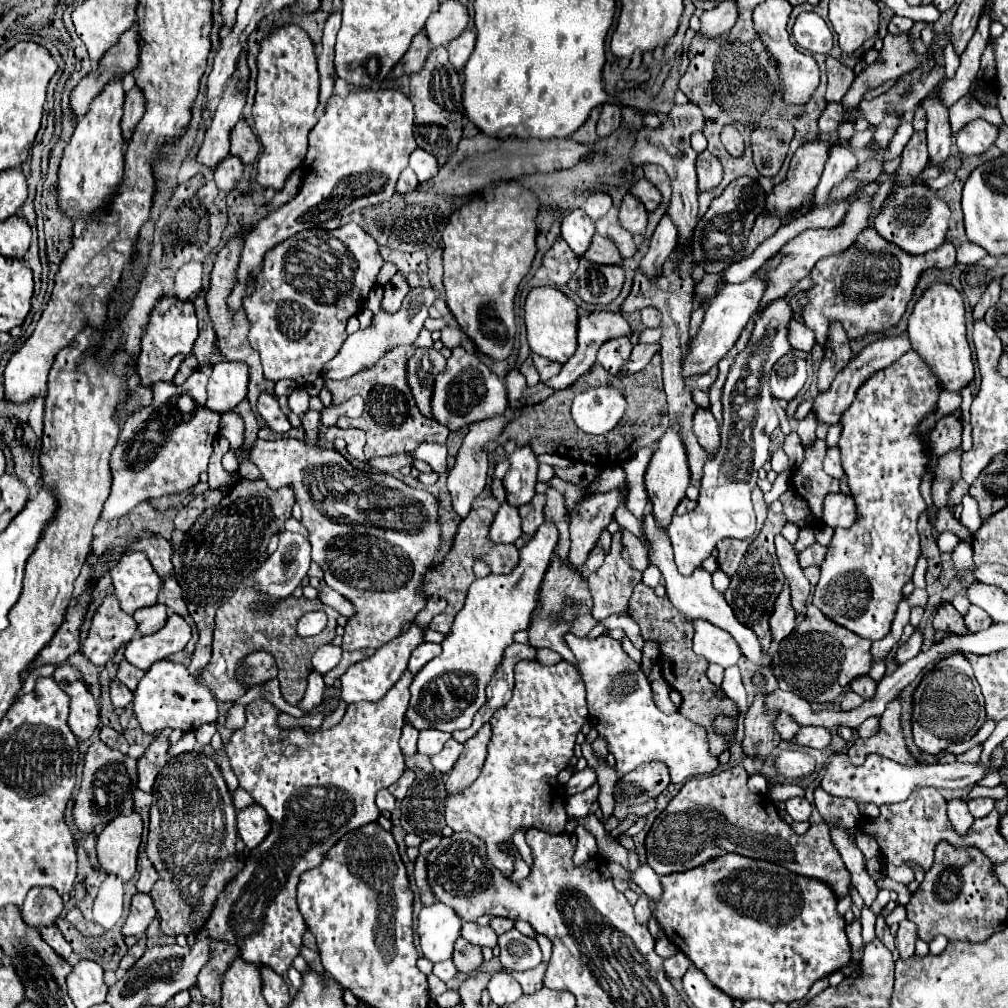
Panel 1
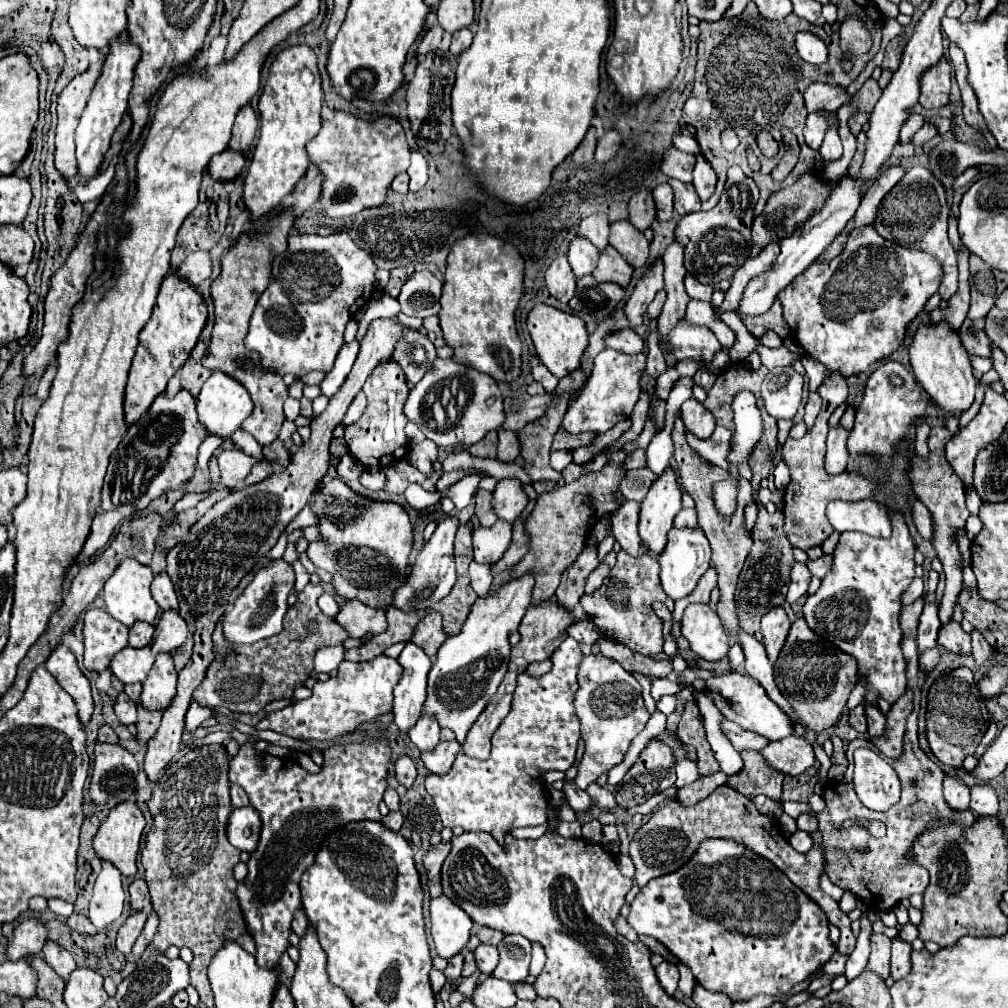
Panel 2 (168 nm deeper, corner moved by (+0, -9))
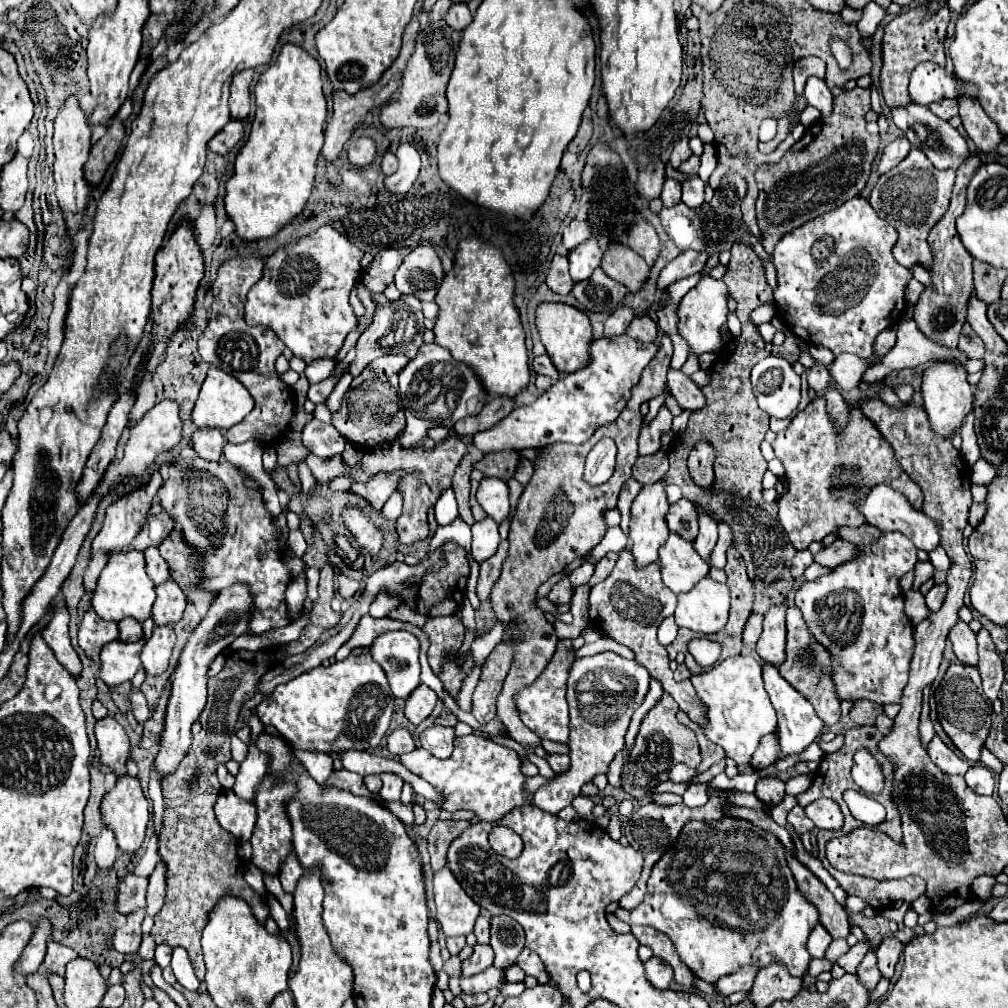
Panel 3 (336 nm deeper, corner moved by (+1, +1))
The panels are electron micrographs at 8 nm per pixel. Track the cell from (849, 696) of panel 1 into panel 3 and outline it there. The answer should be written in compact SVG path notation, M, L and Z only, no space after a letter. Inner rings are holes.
M855 702L851 708L851 720L857 726L873 726L877 716L883 712L883 706L873 704L873 702Z

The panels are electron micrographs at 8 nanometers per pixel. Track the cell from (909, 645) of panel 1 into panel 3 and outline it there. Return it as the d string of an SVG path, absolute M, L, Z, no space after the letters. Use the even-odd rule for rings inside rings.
M945 582L935 584L935 586L927 592L927 596L925 596L925 600L927 600L927 608L929 608L931 612L937 612L937 610L941 608L943 600L945 600L945 594L947 594L947 584L945 584Z

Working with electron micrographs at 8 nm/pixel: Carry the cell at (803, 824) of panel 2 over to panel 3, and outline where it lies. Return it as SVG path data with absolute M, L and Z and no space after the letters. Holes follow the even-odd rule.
M819 798L813 804L805 808L807 816L815 822L817 828L827 828L827 830L839 830L843 826L843 812L837 806L837 802L829 798Z

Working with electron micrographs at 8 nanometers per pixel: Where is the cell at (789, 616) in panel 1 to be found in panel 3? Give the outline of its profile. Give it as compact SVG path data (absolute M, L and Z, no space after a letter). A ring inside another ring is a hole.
M773 606L765 614L763 632L757 642L757 654L763 662L781 666L785 662L785 606Z

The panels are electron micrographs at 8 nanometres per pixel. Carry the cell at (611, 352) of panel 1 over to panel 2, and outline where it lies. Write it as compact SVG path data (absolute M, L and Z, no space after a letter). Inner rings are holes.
M604 348L594 358L594 368L588 378L586 388L580 392L578 400L566 410L562 426L570 434L582 432L608 432L618 422L626 420L632 414L634 404L640 396L640 374L644 370L646 354L622 354L612 348Z

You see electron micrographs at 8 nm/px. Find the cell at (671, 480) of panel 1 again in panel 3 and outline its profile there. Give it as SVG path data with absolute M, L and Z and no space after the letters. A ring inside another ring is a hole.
M657 482L641 488L631 504L631 524L629 540L631 554L637 568L657 562L659 548L669 538L669 528L665 528L665 512L669 510L665 484Z

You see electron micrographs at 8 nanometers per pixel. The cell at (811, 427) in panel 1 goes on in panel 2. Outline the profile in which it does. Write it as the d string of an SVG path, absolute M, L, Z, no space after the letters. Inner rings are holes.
M810 392L810 398L808 398L806 408L804 408L804 410L806 410L806 414L804 414L804 422L806 422L808 430L812 430L812 426L814 426L814 420L816 420L816 416L818 416L820 404L822 404L820 396L818 396L816 392Z

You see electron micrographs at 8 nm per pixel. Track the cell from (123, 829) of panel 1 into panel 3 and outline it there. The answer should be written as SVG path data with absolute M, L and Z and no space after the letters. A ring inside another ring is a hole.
M127 774L117 778L117 784L103 796L101 812L123 852L131 854L143 844L149 822L149 802L139 778Z

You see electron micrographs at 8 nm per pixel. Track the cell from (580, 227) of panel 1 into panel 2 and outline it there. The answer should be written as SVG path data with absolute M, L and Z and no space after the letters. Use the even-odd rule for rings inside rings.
M576 236L570 242L568 262L570 262L570 266L572 266L572 270L578 278L586 276L586 274L592 274L596 262L598 262L598 256L600 256L600 250L592 242L588 242L588 238Z

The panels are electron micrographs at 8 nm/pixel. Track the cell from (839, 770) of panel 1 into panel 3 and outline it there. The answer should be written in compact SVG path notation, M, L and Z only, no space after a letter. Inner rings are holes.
M859 750L855 754L855 764L853 764L853 780L869 794L877 794L883 790L883 774L881 774L881 766L877 764L877 760L867 752L867 750Z

